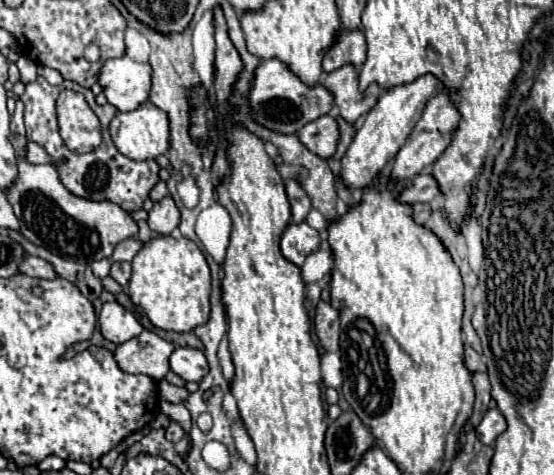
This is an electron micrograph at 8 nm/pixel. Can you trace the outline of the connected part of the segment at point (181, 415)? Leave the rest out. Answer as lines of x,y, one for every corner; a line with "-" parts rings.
161,399
161,413
165,413
171,421
177,421
181,427
183,427
183,431
185,431
185,441
187,441
187,449
185,449
185,453
183,453
183,459
189,455
189,445
191,445
191,441
189,441
189,429
191,429
191,415
189,415
189,411
187,411
187,407
185,405
175,405
175,403
169,403
169,401
165,401
165,399

